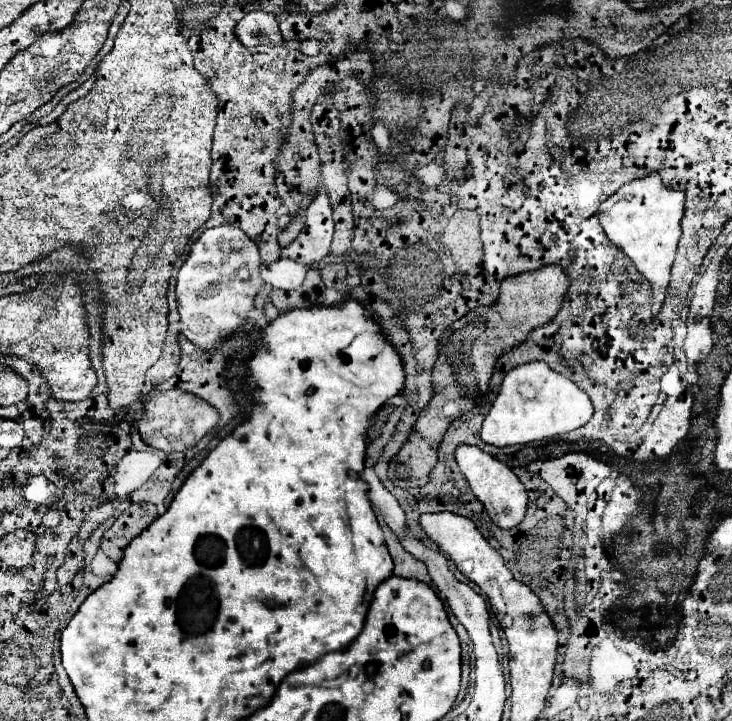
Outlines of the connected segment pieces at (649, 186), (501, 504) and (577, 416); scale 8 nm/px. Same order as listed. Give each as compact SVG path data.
M649 172L643 178L623 184L623 188L619 188L613 196L609 196L599 208L599 220L609 240L617 244L635 262L635 268L651 282L655 310L665 298L671 266L681 238L683 214L685 214L685 194L667 188L657 172Z
M459 446L455 450L455 460L457 460L463 476L467 478L471 492L477 496L477 500L483 502L491 520L499 528L513 528L523 520L525 508L527 508L527 492L525 492L525 486L521 484L521 480L513 474L513 470L507 464L499 462L497 458L489 456L487 452L479 450L477 446Z
M527 362L505 374L501 390L483 420L481 440L493 446L527 444L533 440L551 438L571 432L589 422L593 406L589 396L579 390L569 378L553 372L545 362Z

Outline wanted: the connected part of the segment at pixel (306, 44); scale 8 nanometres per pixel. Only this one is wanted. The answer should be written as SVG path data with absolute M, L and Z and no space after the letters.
M308 39L302 42L302 52L308 56L317 56L317 54L321 54L321 48L323 48L325 44L321 42L321 40Z

